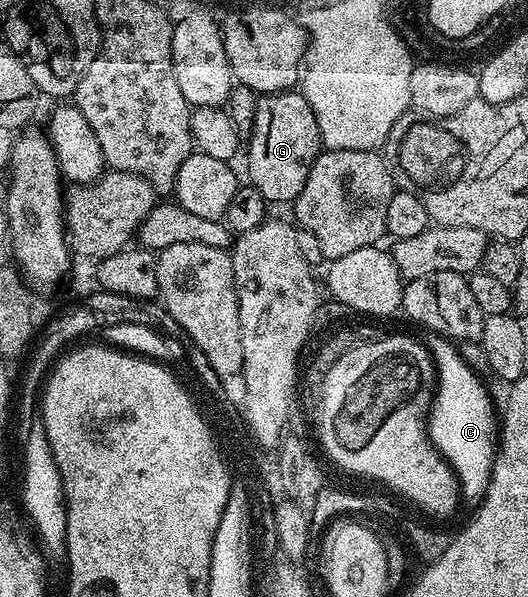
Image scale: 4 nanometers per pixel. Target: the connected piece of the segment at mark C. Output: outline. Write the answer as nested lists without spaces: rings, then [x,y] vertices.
[[[431,333],[423,336],[422,342],[428,348],[436,372],[437,384],[434,388],[432,409],[428,421],[428,433],[432,436],[432,443],[440,451],[440,456],[452,466],[456,474],[456,482],[460,485],[460,498],[466,504],[478,505],[484,500],[488,482],[492,476],[492,461],[496,457],[498,446],[498,415],[494,410],[490,396],[482,380],[468,367],[460,356],[457,348],[442,335]]]

